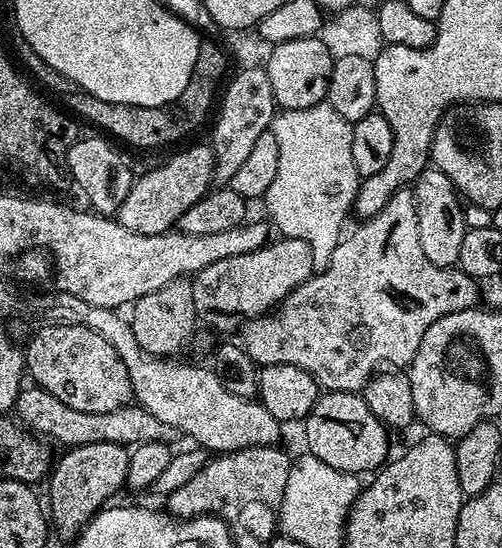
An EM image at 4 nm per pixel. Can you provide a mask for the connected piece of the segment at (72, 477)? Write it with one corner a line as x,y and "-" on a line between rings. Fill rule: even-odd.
113,442
85,443
72,445
66,450
63,458
54,462
46,482
47,493
51,496
49,517
59,529
81,531
91,518
108,504
107,501
127,483
129,459
128,446
-
51,481
51,482
50,482

